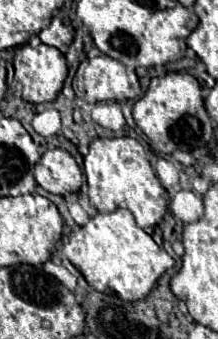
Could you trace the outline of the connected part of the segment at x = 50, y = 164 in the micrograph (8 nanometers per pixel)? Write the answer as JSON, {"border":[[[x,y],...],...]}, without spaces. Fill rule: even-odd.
{"border":[[[49,149],[33,169],[35,181],[49,193],[67,195],[81,187],[81,169],[65,149]]]}

